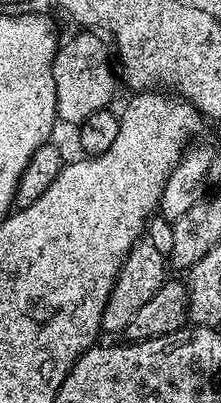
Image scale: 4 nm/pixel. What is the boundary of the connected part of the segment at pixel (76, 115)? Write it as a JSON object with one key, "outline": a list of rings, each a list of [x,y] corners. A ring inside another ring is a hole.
{"outline":[[[92,30],[77,31],[77,36],[72,36],[68,41],[61,43],[56,50],[54,58],[54,86],[56,87],[56,114],[61,121],[64,120],[72,126],[78,126],[86,118],[90,118],[90,114],[105,111],[109,107],[108,104],[112,100],[112,95],[116,92],[116,80],[118,84],[118,76],[108,65],[108,56],[110,60],[110,48],[106,43],[103,35],[97,34]]]}

